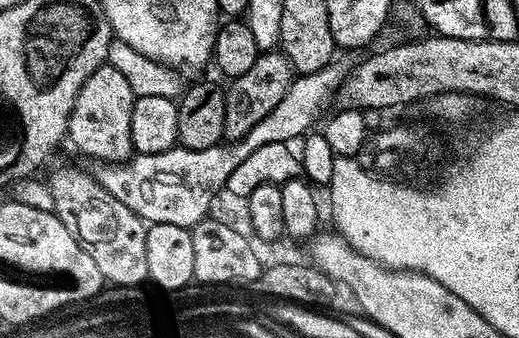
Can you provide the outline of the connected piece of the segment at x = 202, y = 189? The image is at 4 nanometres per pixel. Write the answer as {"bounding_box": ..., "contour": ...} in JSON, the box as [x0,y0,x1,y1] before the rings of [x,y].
{"bounding_box":[95,62,346,230],"contour":[[[333,62],[317,72],[297,75],[286,90],[286,98],[282,98],[282,102],[278,102],[278,106],[274,106],[274,110],[270,110],[270,114],[266,114],[266,118],[256,123],[240,140],[221,142],[206,150],[177,146],[162,154],[136,154],[118,164],[104,162],[97,167],[100,169],[95,169],[95,178],[114,194],[114,198],[118,198],[118,202],[122,202],[122,206],[130,206],[130,210],[148,224],[169,224],[190,230],[211,213],[208,211],[216,195],[225,191],[230,174],[234,174],[234,169],[245,158],[250,158],[254,150],[270,142],[288,144],[292,140],[299,141],[315,125],[312,123],[325,115],[324,107],[331,100],[333,103],[344,83],[346,72],[338,64]]]}

